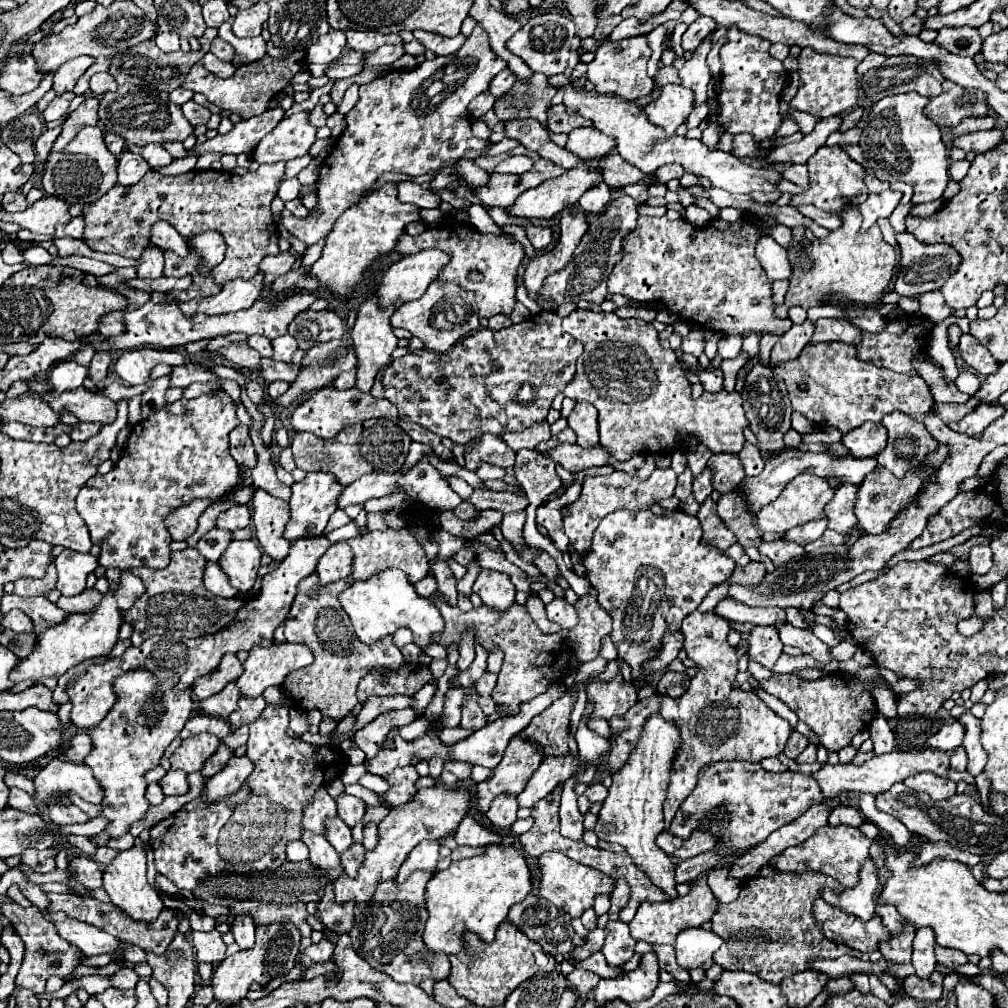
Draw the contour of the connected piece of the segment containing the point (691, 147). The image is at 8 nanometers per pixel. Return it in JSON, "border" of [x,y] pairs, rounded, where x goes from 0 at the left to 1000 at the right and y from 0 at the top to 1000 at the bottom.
{"border":[[[566,84],[559,86],[559,90],[561,90],[559,102],[563,106],[566,106],[568,110],[574,110],[580,118],[588,120],[588,124],[594,126],[596,132],[610,136],[614,154],[618,158],[622,158],[622,162],[632,164],[636,170],[650,172],[656,164],[678,162],[678,164],[682,164],[680,168],[686,170],[688,174],[701,176],[707,186],[719,188],[723,191],[745,191],[745,189],[765,191],[765,189],[771,189],[771,180],[777,178],[777,174],[767,168],[747,168],[747,166],[735,162],[725,152],[719,152],[713,148],[703,148],[697,144],[694,138],[683,138],[671,133],[662,138],[662,134],[658,134],[654,130],[654,126],[650,126],[642,120],[642,114],[636,110],[636,106],[628,104],[628,100],[620,100],[614,96],[598,96],[598,94],[592,94],[590,90],[578,92],[576,88],[570,88]]]}

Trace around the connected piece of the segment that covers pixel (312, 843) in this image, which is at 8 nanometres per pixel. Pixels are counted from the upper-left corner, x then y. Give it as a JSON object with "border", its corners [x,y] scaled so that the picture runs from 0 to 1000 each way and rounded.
{"border":[[[301,824],[301,836],[307,840],[307,854],[320,862],[324,872],[332,876],[336,868],[340,868],[340,858],[336,852],[336,846],[328,840],[328,836],[322,830],[309,828],[307,824]]]}

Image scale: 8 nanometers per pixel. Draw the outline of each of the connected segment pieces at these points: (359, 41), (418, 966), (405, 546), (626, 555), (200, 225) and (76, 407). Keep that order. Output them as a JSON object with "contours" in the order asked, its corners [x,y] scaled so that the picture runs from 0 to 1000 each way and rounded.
{"contours":[[[[342,31],[344,35],[344,47],[358,51],[358,53],[368,53],[372,49],[376,49],[382,43],[398,43],[398,37],[394,33],[386,33],[386,35],[378,35],[374,31]]],[[[412,864],[398,880],[392,880],[392,874],[376,876],[368,894],[352,898],[352,916],[346,924],[352,943],[370,961],[384,965],[394,975],[416,977],[422,971],[438,973],[443,971],[447,963],[447,955],[443,949],[428,947],[428,951],[420,951],[418,928],[420,928],[420,916],[424,914],[420,888],[426,872],[428,866]]],[[[402,523],[398,527],[386,525],[384,529],[364,529],[354,535],[346,535],[344,539],[350,547],[350,568],[348,570],[352,574],[364,574],[366,570],[382,566],[386,563],[394,563],[394,564],[402,566],[408,578],[414,578],[426,570],[426,561],[424,561],[426,555],[420,549],[420,541],[416,541],[416,537],[410,533],[406,523]]],[[[676,505],[666,507],[662,513],[654,513],[646,507],[610,507],[602,511],[588,531],[588,547],[578,555],[582,563],[582,574],[592,584],[592,596],[608,614],[606,634],[614,646],[614,652],[620,654],[628,664],[628,674],[640,672],[634,666],[642,646],[654,642],[654,634],[662,622],[676,622],[676,616],[693,602],[699,588],[709,580],[715,580],[725,572],[729,559],[719,553],[711,543],[695,541],[695,521],[688,511],[678,509]]],[[[283,162],[257,164],[255,170],[247,170],[237,176],[227,170],[188,170],[182,174],[166,176],[154,168],[148,168],[134,184],[114,184],[100,197],[88,203],[84,213],[82,239],[104,251],[118,251],[122,255],[136,257],[150,239],[150,223],[156,219],[170,221],[184,239],[189,239],[201,229],[217,229],[225,243],[221,261],[209,267],[209,275],[215,283],[223,283],[231,277],[251,277],[257,271],[257,261],[265,253],[277,251],[277,229],[269,211],[269,199],[275,193]]],[[[78,384],[74,388],[64,388],[63,392],[49,396],[49,402],[53,408],[59,408],[61,404],[64,404],[70,410],[74,410],[76,416],[80,418],[108,422],[116,416],[114,400],[108,394],[92,390],[84,384]]]]}

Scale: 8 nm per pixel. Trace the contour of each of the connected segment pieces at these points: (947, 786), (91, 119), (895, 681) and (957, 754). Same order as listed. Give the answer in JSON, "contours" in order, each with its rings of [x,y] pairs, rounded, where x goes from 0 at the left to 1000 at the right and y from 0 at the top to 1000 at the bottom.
{"contours":[[[[916,765],[916,767],[908,767],[904,771],[900,771],[896,775],[900,781],[904,781],[906,785],[918,785],[922,787],[924,793],[939,793],[943,789],[947,789],[947,775],[938,773],[934,769]]],[[[86,96],[66,118],[64,122],[61,124],[61,134],[57,136],[57,140],[53,142],[51,146],[51,152],[57,152],[57,150],[63,150],[68,140],[72,140],[72,136],[86,124],[96,124],[98,122],[98,116],[96,116],[96,104],[98,104],[98,98],[96,96]]],[[[874,664],[874,668],[876,668],[876,672],[878,672],[878,675],[884,680],[884,683],[890,689],[901,688],[914,679],[914,676],[909,674],[893,674],[888,668],[884,668],[880,664]]],[[[951,741],[943,747],[943,763],[957,765],[957,761],[959,761],[959,747],[957,747],[955,741]]]]}

